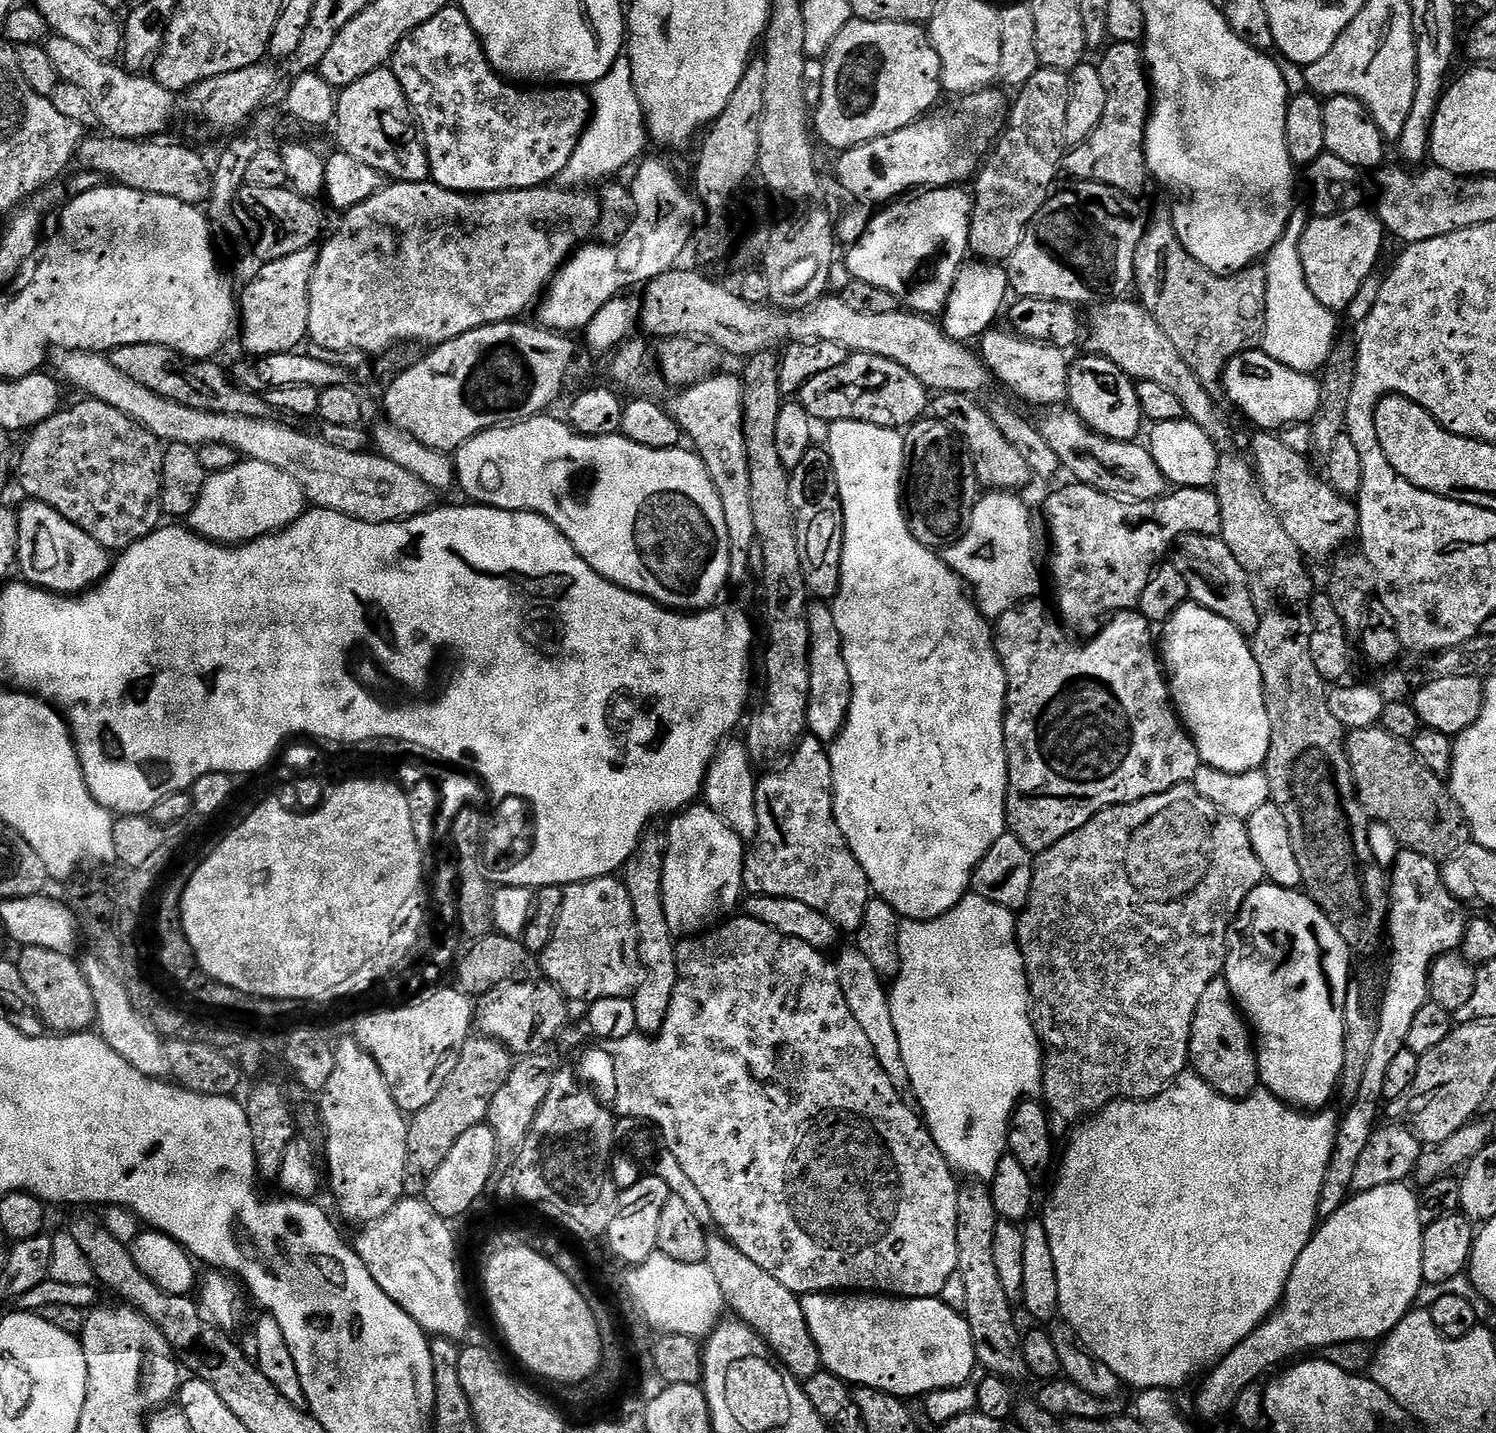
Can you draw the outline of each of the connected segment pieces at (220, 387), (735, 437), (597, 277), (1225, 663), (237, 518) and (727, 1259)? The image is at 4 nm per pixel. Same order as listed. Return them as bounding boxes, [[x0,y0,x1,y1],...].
[[110,344,269,420],[670,374,756,585],[539,164,698,334],[1162,602,1270,774],[186,459,306,544],[704,1234,821,1382]]

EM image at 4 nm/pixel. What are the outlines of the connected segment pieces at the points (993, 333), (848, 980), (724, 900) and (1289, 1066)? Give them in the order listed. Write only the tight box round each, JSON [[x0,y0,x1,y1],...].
[[978,326,1070,410],[836,946,915,1107],[662,802,746,938],[1222,882,1353,1110]]

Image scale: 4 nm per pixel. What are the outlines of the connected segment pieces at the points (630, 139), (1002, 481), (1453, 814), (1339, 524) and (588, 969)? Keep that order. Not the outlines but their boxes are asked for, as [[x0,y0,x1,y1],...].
[[558,55,650,190],[930,392,1033,490],[1346,726,1472,862],[1254,431,1360,561],[538,875,640,1002]]

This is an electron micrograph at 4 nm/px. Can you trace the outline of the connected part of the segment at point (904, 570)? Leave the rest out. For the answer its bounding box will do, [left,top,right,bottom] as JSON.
[826,420,1008,920]

